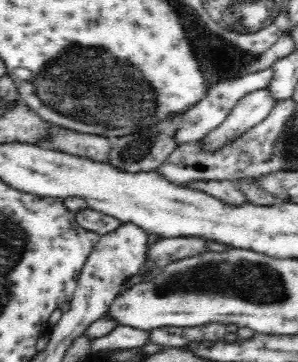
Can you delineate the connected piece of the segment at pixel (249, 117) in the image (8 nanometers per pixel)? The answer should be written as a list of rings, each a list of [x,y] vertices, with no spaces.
[[[268,88],[248,93],[238,100],[228,113],[228,117],[214,131],[201,139],[200,143],[205,145],[205,151],[211,153],[226,147],[235,137],[242,135],[242,132],[266,119],[275,105],[276,100],[274,96],[270,96]]]

